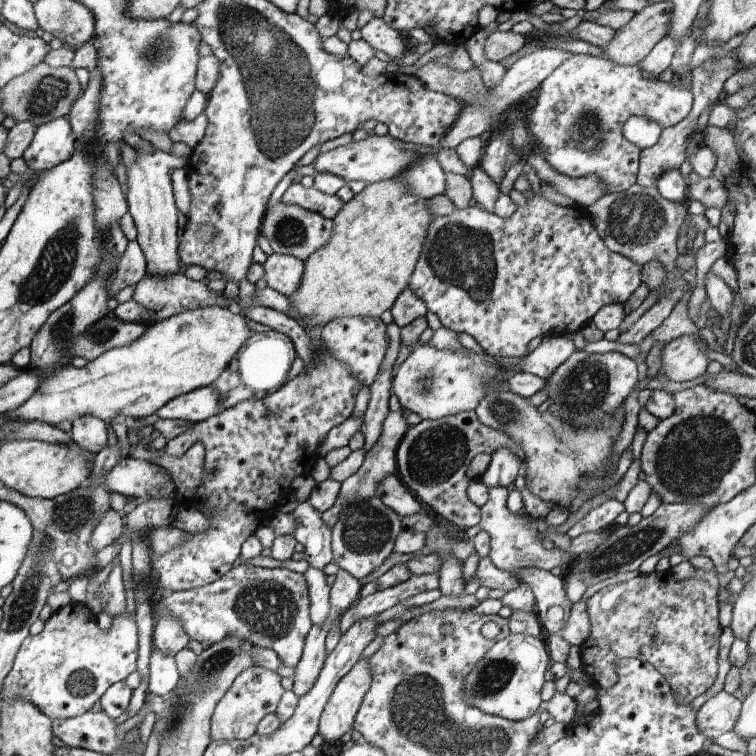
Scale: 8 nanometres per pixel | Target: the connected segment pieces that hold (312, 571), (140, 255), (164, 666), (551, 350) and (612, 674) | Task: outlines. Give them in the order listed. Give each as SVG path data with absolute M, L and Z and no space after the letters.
M308 567L303 573L308 585L310 600L309 616L313 624L324 624L330 612L330 589L326 575L318 568Z
M130 241L130 246L122 256L118 270L114 274L112 286L108 286L108 293L110 299L113 301L114 297L126 286L134 286L138 284L142 277L146 274L146 259L138 241Z
M158 649L152 650L149 658L149 692L166 698L179 680L175 657L162 654Z
M552 333L546 335L539 346L524 357L524 364L518 370L547 379L576 351L571 334Z
M671 569L665 572L643 570L627 582L608 585L588 599L586 610L591 624L590 636L580 646L582 670L597 690L608 690L618 680L614 664L620 658L634 658L650 663L667 680L678 704L690 704L704 694L718 674L719 640L722 626L718 621L720 584L716 571L696 569L692 578L676 580Z

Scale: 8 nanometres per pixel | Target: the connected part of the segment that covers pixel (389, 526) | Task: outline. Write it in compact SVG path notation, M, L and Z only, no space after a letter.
M377 497L350 502L342 507L340 518L332 529L333 562L361 580L379 568L394 550L398 534L403 530L401 516Z

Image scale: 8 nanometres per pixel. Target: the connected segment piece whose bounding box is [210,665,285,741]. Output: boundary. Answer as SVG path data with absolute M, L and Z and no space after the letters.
M260 665L254 667L254 684L242 686L242 692L228 690L225 697L217 704L211 720L212 740L236 740L249 739L252 735L257 734L257 728L261 720L269 714L275 714L280 698L285 694L280 676L268 668Z

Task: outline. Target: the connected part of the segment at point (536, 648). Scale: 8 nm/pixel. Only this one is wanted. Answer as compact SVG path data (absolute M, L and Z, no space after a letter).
M510 633L510 636L494 644L490 652L465 676L462 692L466 704L506 720L526 720L534 716L543 701L540 700L540 690L544 684L544 674L550 666L550 657L540 638Z

